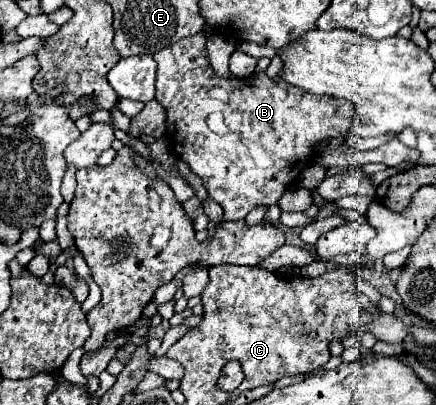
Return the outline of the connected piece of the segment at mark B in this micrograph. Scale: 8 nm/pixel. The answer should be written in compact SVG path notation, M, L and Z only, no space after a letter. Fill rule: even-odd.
M197 32L181 38L169 48L155 54L159 64L156 72L155 100L167 112L165 140L173 154L189 164L189 168L203 178L203 184L213 200L223 208L223 220L243 220L253 206L271 206L283 192L299 182L299 174L315 162L315 144L325 138L347 138L353 124L353 106L331 96L315 96L293 88L283 80L269 80L265 72L255 72L249 78L219 78L205 54L205 34Z

